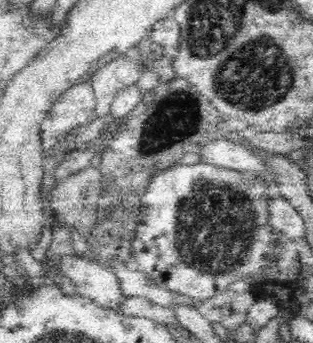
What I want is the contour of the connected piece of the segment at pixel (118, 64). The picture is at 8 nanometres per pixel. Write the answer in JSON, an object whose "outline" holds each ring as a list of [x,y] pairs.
{"outline":[[[123,55],[100,68],[91,77],[90,82],[94,88],[98,118],[106,118],[111,113],[115,97],[126,86],[136,84],[143,71],[140,62],[135,63],[132,59]]]}

